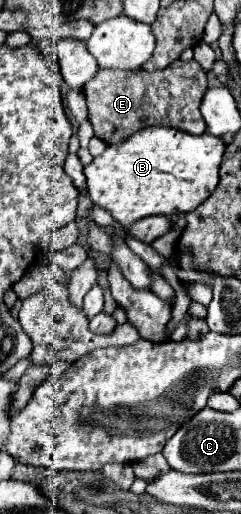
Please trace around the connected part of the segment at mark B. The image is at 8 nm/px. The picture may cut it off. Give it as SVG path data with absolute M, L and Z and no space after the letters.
M154 126L130 136L128 142L108 146L84 166L88 194L122 226L144 216L172 216L196 210L216 188L224 142L210 134L192 136L178 128Z

